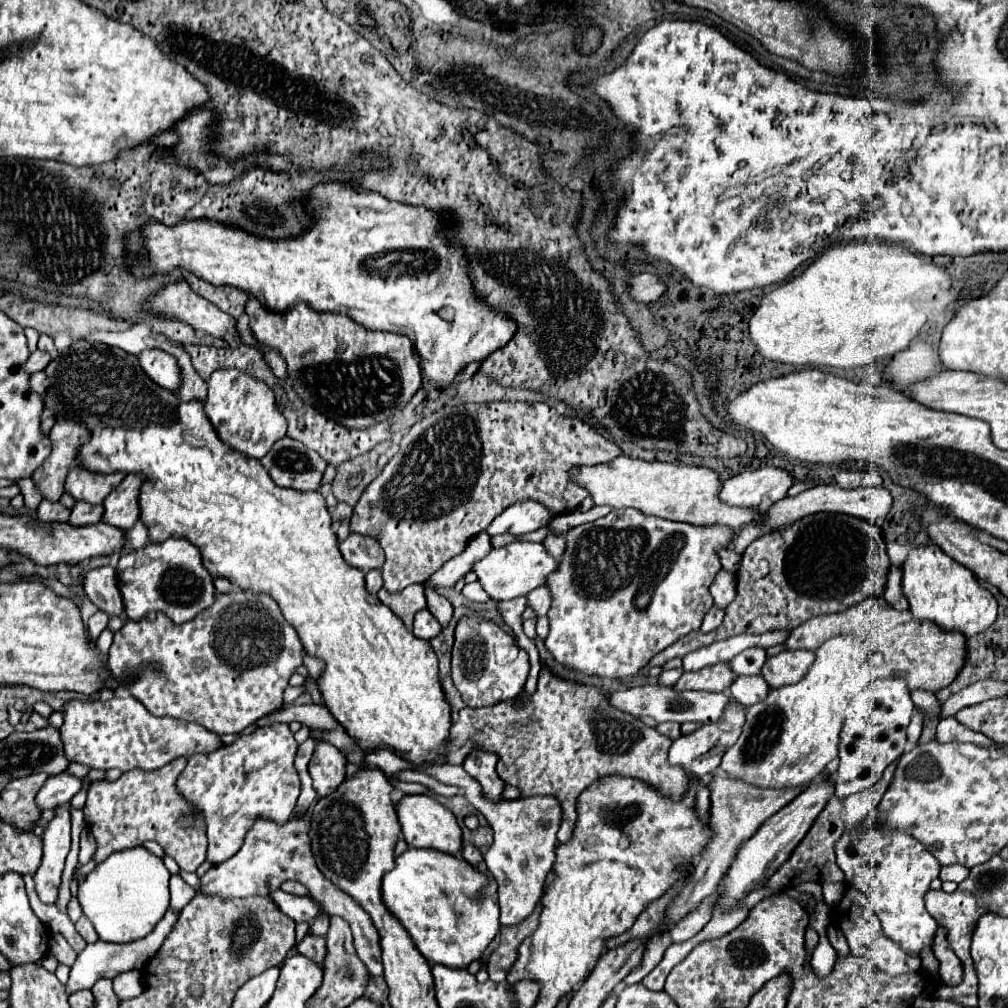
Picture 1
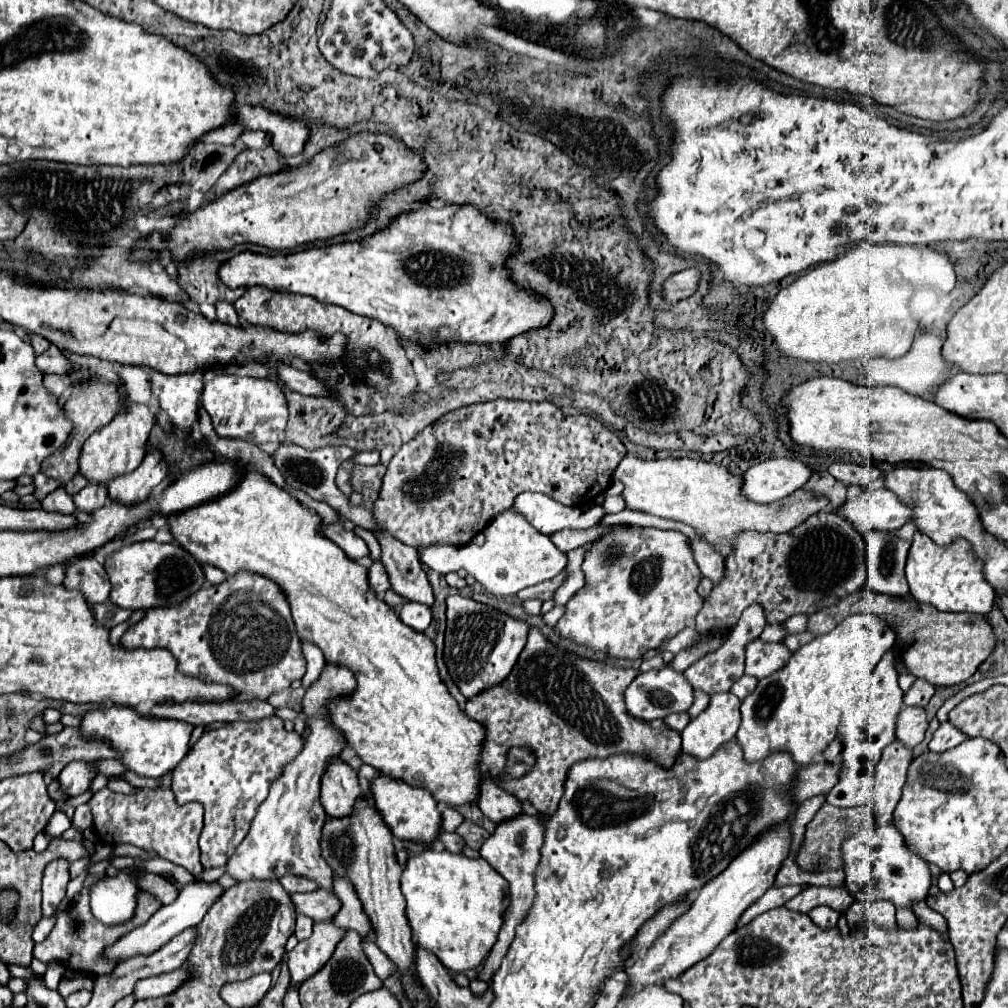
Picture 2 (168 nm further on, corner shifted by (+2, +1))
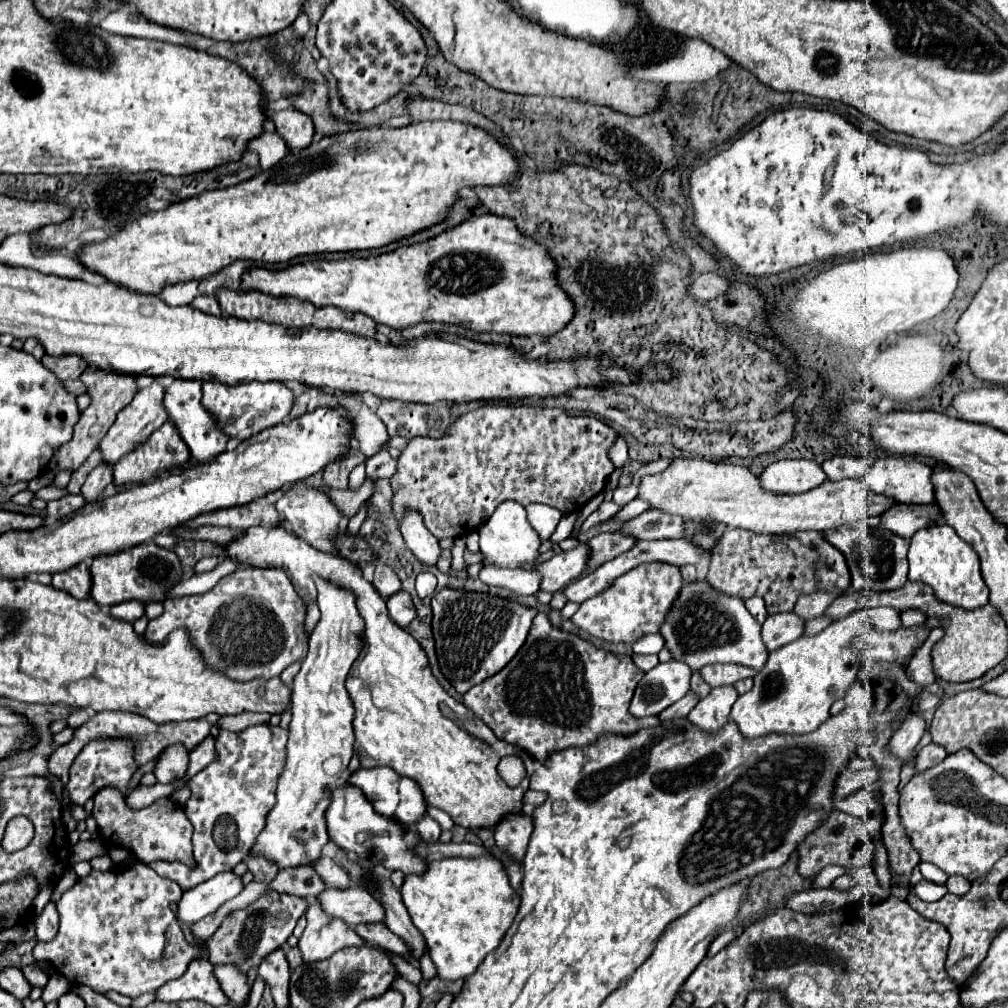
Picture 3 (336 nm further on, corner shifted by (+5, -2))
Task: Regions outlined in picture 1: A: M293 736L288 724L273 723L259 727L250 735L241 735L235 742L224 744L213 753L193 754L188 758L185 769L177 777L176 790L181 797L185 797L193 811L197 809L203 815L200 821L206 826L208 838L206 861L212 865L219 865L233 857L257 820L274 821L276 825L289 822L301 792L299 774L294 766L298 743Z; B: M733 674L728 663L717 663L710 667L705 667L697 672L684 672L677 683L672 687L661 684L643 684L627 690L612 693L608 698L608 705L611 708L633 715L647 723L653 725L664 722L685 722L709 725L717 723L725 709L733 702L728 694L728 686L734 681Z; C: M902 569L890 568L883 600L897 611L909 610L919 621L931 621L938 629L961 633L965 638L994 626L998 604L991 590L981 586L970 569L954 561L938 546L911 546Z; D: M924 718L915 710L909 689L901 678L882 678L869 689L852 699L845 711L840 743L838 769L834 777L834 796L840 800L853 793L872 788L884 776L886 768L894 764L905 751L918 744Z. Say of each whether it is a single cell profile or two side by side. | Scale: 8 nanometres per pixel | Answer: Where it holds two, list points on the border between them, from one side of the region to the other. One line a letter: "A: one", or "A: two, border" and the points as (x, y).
A: one
B: two, border (671, 688), (675, 691), (688, 689), (715, 692), (726, 691)
C: two, border (901, 569), (900, 587), (907, 601), (908, 609)
D: two, border (915, 710), (906, 726), (905, 750)

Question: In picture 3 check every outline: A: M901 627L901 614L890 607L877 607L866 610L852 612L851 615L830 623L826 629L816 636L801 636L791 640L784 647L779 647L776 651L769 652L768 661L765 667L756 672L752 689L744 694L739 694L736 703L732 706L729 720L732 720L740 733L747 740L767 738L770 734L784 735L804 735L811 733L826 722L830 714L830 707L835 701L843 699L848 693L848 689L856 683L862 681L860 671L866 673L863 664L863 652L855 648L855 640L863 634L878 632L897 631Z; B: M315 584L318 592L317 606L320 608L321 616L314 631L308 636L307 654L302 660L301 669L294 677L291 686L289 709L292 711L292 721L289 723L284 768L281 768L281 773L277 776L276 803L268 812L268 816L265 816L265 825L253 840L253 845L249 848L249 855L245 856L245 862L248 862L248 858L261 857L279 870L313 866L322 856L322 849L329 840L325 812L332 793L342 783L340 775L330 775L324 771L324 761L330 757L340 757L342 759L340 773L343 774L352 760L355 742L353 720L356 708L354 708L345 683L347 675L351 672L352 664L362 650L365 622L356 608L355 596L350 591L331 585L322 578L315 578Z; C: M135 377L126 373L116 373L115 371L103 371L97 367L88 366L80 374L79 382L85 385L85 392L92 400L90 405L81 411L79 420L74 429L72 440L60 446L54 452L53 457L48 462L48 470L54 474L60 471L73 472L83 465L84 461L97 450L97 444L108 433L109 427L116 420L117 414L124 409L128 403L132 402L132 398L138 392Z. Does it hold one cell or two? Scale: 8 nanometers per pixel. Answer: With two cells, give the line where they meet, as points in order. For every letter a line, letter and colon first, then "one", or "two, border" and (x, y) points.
A: one
B: one
C: one

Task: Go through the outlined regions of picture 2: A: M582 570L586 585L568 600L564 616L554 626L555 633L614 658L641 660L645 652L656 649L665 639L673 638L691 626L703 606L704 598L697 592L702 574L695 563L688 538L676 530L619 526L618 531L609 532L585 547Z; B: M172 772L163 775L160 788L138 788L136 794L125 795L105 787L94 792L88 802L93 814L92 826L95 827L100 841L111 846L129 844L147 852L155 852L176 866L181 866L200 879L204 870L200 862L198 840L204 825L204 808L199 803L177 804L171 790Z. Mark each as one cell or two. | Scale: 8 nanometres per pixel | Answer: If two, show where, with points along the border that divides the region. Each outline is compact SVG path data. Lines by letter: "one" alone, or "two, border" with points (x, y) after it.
A: one
B: one

